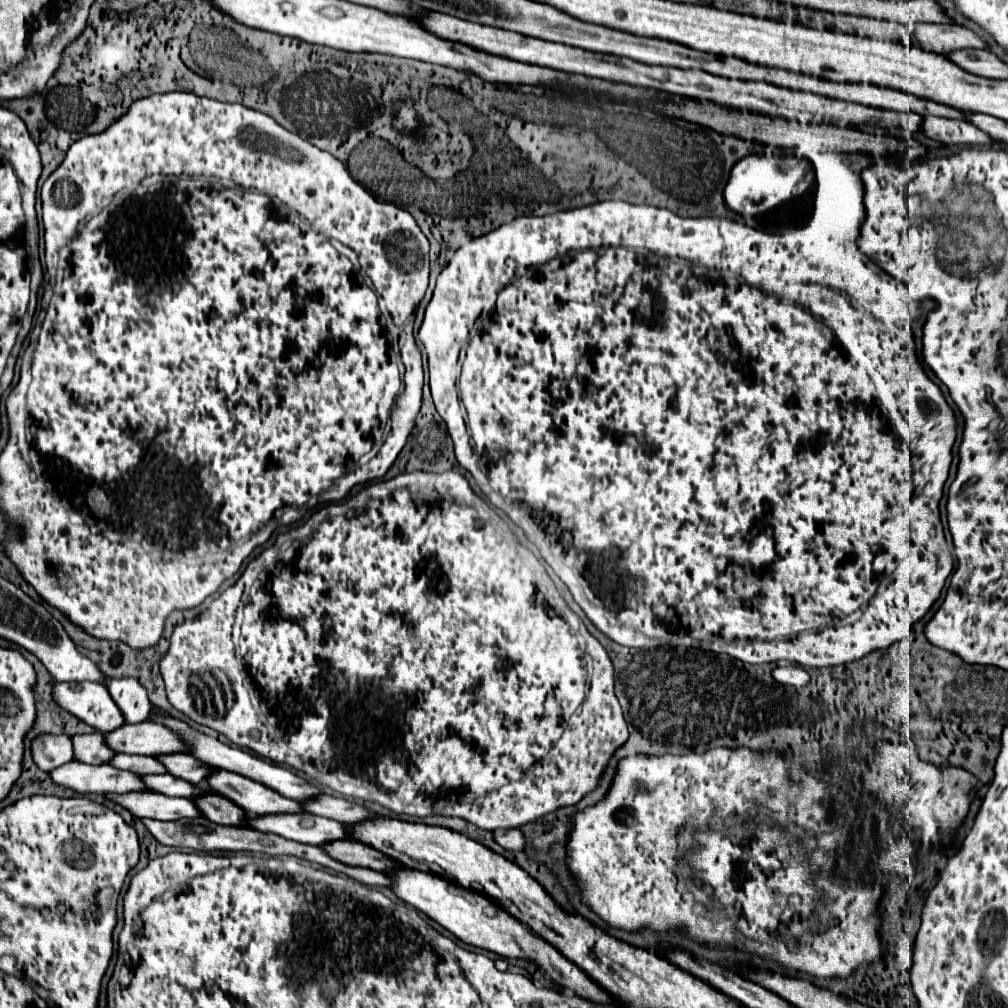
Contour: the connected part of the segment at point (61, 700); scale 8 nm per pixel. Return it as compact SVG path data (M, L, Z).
M56 682L54 698L60 708L72 712L98 732L112 732L124 726L124 716L114 704L106 686L94 682Z

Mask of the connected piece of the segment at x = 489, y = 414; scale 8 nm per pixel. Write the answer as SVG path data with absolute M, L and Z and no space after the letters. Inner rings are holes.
M616 198L616 200L599 201L592 206L580 206L580 208L568 210L568 212L516 218L510 224L504 224L480 238L470 240L462 248L458 248L456 254L452 256L452 260L448 262L448 266L440 272L436 288L434 288L434 296L426 308L424 322L418 332L418 340L422 340L422 346L426 348L426 354L428 354L432 400L438 414L442 416L442 420L448 426L448 434L454 442L456 460L460 466L464 466L474 476L476 484L480 486L480 490L486 496L498 494L504 500L504 508L500 508L500 510L506 512L506 516L518 528L522 528L528 542L532 542L538 548L544 562L568 586L569 591L565 601L581 617L583 622L590 620L594 624L594 628L587 628L591 634L602 632L604 636L608 636L610 640L614 640L622 646L643 648L643 650L652 650L652 648L662 646L682 646L728 654L728 656L744 660L748 664L768 664L768 662L788 660L788 662L796 662L802 668L824 668L824 666L840 666L840 664L846 664L852 660L860 660L874 650L888 648L892 642L908 638L914 624L920 618L924 618L926 612L932 608L932 604L938 600L938 596L944 588L944 582L954 568L954 560L952 560L952 554L946 546L944 530L940 524L938 502L942 498L942 488L948 478L950 464L952 464L952 446L956 442L956 418L954 418L952 408L944 400L940 388L936 384L932 384L918 362L914 334L912 334L912 322L918 316L918 304L908 296L906 284L894 280L892 276L888 276L884 272L882 274L872 272L862 262L862 258L858 258L858 254L852 254L852 256L838 254L838 256L828 258L828 262L824 264L824 238L820 242L822 242L822 254L818 254L818 250L816 250L816 234L806 228L790 228L790 230L784 230L782 234L766 234L766 232L754 230L750 226L744 226L740 222L732 222L726 218L682 218L670 210L664 210L664 208L636 206L636 204L628 204L628 202L622 202L620 198ZM824 268L826 268L826 272L842 272L836 282L828 282L830 288L826 284L816 284L816 280L824 280ZM654 296L658 296L656 300L664 300L664 304L666 304L666 312L664 312L666 316L658 324L656 324L656 318L652 318L652 298ZM466 340L468 340L466 358L464 358L464 366L460 372L460 380L456 382L456 362L458 362L460 348L464 346ZM702 342L708 344L708 348L704 348L704 352L702 352ZM884 350L896 352L896 356L900 356L900 362L888 362L884 356ZM872 382L876 384L876 390L874 390Z

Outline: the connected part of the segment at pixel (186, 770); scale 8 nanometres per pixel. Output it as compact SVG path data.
M172 754L172 756L160 756L162 764L168 768L168 774L184 778L192 784L202 784L202 780L206 780L212 772L212 768L208 764L204 764L202 760L190 756L190 754Z

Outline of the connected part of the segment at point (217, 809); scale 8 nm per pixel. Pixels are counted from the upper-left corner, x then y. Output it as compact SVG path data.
M210 794L210 796L202 796L198 800L194 800L196 806L204 812L204 816L216 824L224 824L224 826L248 826L244 824L244 816L246 812L236 806L234 802L230 802L228 798L220 796L220 794Z

